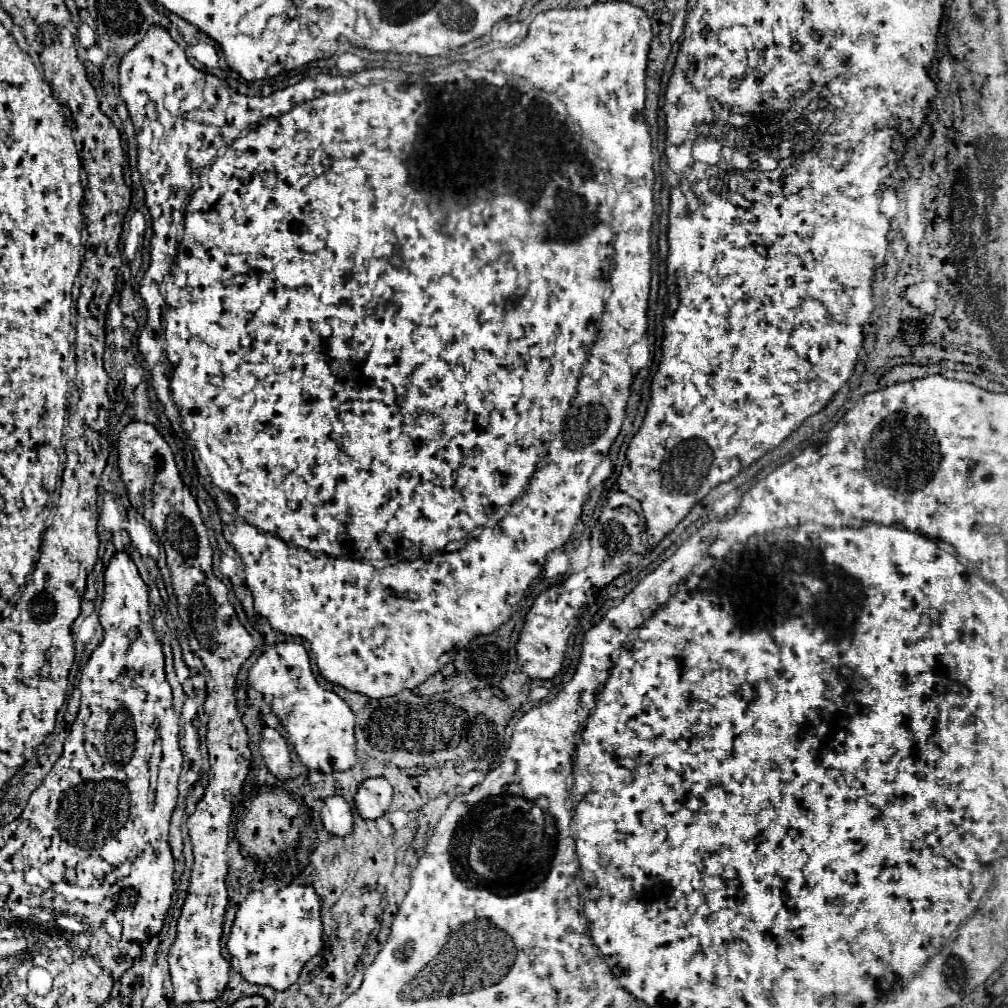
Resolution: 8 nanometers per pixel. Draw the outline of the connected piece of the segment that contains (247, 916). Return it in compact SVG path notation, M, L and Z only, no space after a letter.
M291 884L277 890L273 896L251 892L239 904L227 950L239 960L239 972L247 982L283 992L297 982L301 968L323 948L321 934L323 922L319 894L313 886Z

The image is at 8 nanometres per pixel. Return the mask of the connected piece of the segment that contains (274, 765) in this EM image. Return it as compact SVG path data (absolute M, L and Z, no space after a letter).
M261 724L259 750L271 774L275 774L279 780L285 780L291 776L291 766L289 766L291 758L289 758L285 738L277 730L269 728L267 724Z

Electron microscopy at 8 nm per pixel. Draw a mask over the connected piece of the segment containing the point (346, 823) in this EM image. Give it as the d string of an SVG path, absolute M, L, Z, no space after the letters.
M329 796L321 808L321 820L327 832L335 836L347 836L351 832L351 808L341 796Z

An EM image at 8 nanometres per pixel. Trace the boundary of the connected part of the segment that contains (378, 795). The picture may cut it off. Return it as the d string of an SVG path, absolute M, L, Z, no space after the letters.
M367 778L355 794L355 806L365 820L375 820L385 814L393 798L393 788L385 778Z

